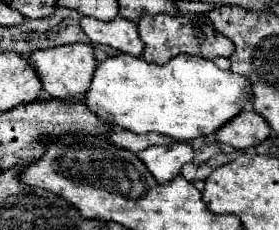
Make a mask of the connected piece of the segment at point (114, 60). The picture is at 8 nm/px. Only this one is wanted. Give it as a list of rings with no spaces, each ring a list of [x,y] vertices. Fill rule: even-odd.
[[[116,53],[98,63],[90,89],[86,91],[86,105],[96,113],[104,123],[118,125],[134,133],[162,133],[176,141],[192,141],[200,135],[214,133],[222,123],[230,121],[244,109],[244,103],[250,99],[250,81],[242,75],[218,69],[212,61],[192,55],[176,55],[166,65],[148,63],[142,57]]]

